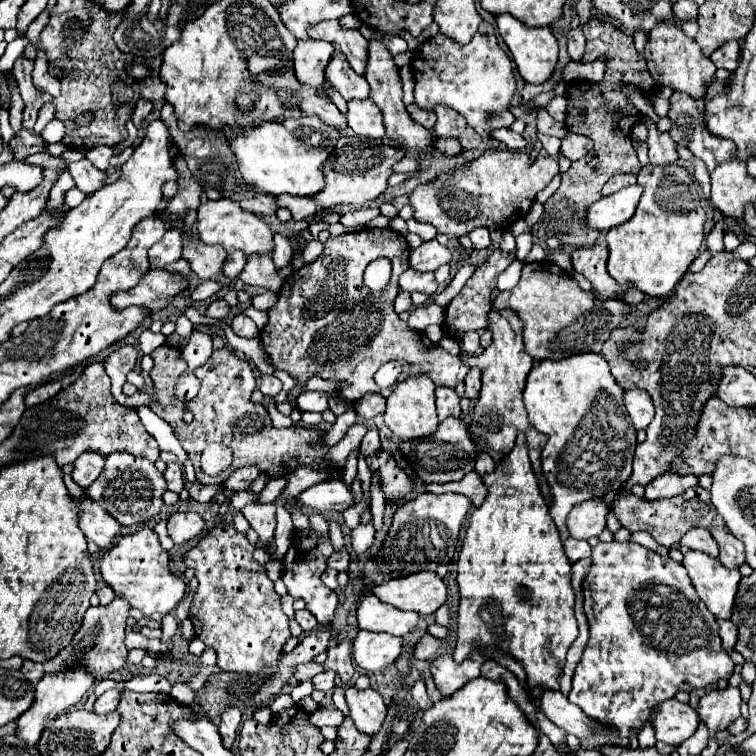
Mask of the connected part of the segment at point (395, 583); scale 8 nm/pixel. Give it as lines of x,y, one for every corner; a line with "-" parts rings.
417,571
405,577
385,579
383,583
373,585
371,593
383,603
417,613
433,613
447,599
447,587
433,571

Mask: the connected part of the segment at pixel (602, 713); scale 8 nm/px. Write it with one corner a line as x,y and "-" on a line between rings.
633,541
597,543
591,559
591,569
583,579
585,617
591,635
583,657
575,667
569,701
579,705
585,715
609,727
605,735
593,735
593,743
581,743
583,749
597,749
601,745
627,747
629,731
639,731
653,705
675,697
677,691
689,693
699,687
715,685
719,679
729,679
735,663
721,647
717,619
705,603
701,603
681,563
671,557
661,557

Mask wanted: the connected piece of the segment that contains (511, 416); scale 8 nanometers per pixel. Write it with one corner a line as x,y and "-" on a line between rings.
491,311
489,321
491,321
489,329
493,331
491,345
481,355
475,357
459,355
464,364
469,367
477,365
483,373
483,387
481,387
481,395
475,403
471,435
475,437
477,429
479,429
479,441
485,443
487,453
495,459
495,463
499,463
513,449
515,437
519,433
525,433
533,471
541,485
543,497
547,499
547,503
551,503
551,489
549,489
549,483
545,481
545,475
541,473
541,451
543,451
543,445
547,443
547,435
541,435
535,431
535,427
527,419
525,405
521,403
521,391
523,391
525,379
533,367
533,359
527,355
527,351
523,347
523,323
517,319
517,315
513,311

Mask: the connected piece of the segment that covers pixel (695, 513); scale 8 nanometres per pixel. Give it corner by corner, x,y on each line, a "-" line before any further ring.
699,485
697,487
691,487
687,489
685,493
677,495
677,497
669,497
669,499
655,499
655,501
647,501
643,497
637,497
633,495
631,491
621,491
617,493
611,509
615,511
617,519
621,521
621,525
625,529
629,529
631,533
633,531
647,531
653,535
653,539
663,545
663,547
669,547
673,543
677,543
689,529
693,527
703,527
703,529
709,529
711,535
715,537
715,541
719,543
719,549
721,549
721,563
727,567
727,569
735,569
739,567
743,561
745,561
745,549
743,549
743,543
739,539
735,539
731,535
731,531
727,529
725,521
717,515
713,503
711,503
711,495
709,491
701,489

